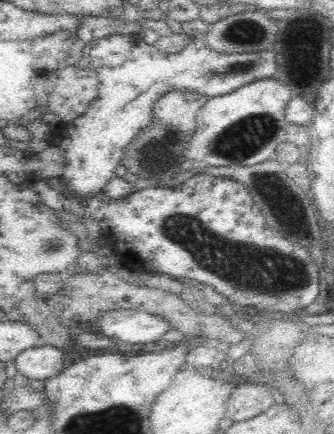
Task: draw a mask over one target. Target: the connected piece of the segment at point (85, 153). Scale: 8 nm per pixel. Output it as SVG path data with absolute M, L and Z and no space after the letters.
M111 34L103 38L97 38L85 46L85 54L93 60L93 68L99 76L98 96L89 103L89 108L83 116L71 120L59 136L55 144L61 144L59 148L65 150L65 164L63 174L59 179L65 181L65 189L77 197L94 195L105 190L105 186L116 177L115 170L119 166L124 148L135 139L153 121L153 104L169 92L169 88L193 92L203 96L223 96L247 86L255 80L265 80L277 75L276 53L273 50L263 52L243 52L243 54L226 54L212 50L203 38L188 37L185 48L176 55L167 55L157 51L152 44L141 40L141 36Z

